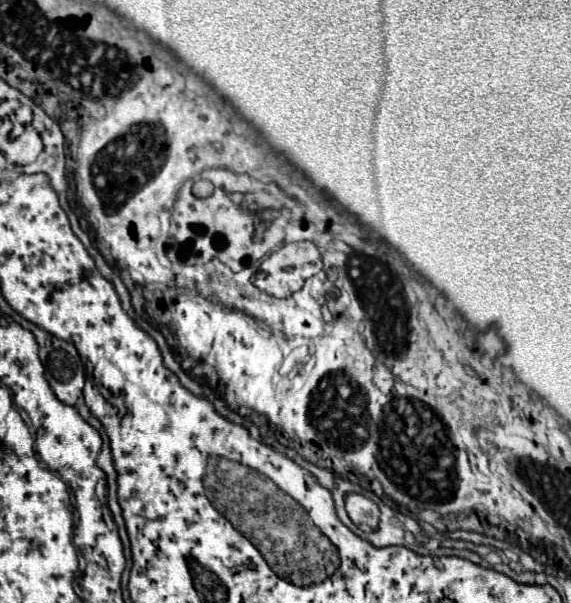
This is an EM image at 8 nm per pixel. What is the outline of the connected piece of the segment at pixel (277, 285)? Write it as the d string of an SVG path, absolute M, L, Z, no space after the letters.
M293 242L293 244L285 244L283 248L279 248L277 252L273 252L269 258L261 262L259 270L253 276L253 284L269 296L289 298L291 294L301 290L305 280L315 276L321 268L323 268L321 254L313 242Z

